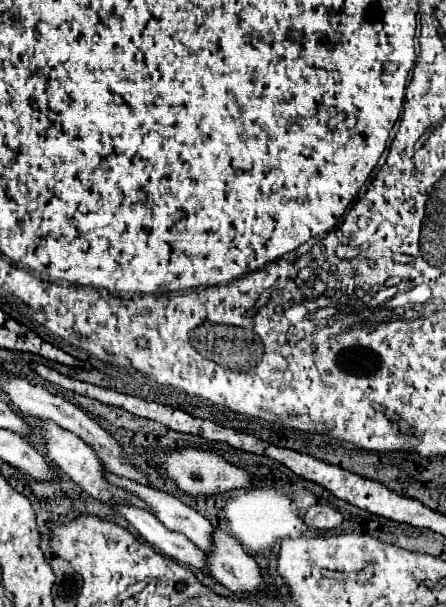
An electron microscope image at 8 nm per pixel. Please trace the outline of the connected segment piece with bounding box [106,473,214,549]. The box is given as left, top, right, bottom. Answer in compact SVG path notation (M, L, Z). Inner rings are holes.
M106 473L106 481L120 489L126 489L128 493L142 499L150 507L150 513L154 517L158 517L162 521L162 525L166 525L166 529L184 533L200 549L210 547L210 543L212 543L210 537L212 537L212 529L214 529L210 525L210 521L204 515L200 515L198 511L194 511L192 507L184 505L174 495L168 495L154 487L140 485L132 479L124 479L124 477L118 477L112 473Z

